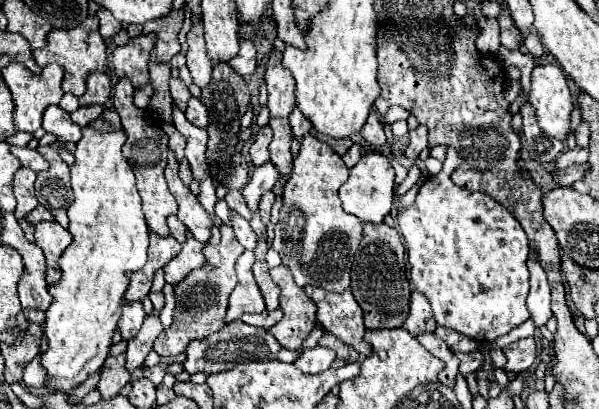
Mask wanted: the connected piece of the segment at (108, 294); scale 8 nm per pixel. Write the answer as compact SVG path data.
M94 126L82 128L82 138L76 144L74 164L70 166L70 184L74 192L74 202L68 208L68 232L74 236L72 244L62 252L58 266L62 270L62 278L56 286L50 286L52 304L46 310L46 336L48 350L42 354L42 366L48 372L48 386L54 386L60 392L68 392L70 388L84 382L92 372L102 368L110 344L112 332L118 328L120 320L120 302L124 298L128 276L144 266L148 254L148 226L140 208L140 196L136 190L134 170L122 156L122 144L126 142L126 134L122 130L98 130Z

